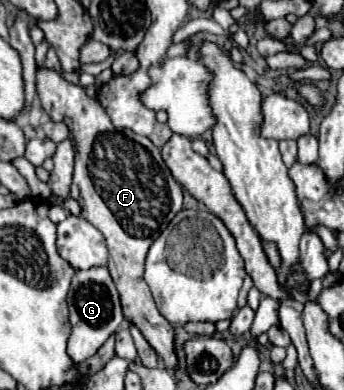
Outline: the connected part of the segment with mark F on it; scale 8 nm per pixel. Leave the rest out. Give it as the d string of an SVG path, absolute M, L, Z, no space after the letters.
M45 67L37 69L37 95L53 121L65 121L69 125L71 141L75 145L70 197L79 203L80 216L97 227L107 241L109 273L119 291L123 315L143 333L147 343L163 359L165 367L175 371L175 329L155 307L153 295L143 281L143 263L151 243L181 211L183 189L163 163L159 147L133 131L117 131L99 101L89 97L83 87L65 81L59 71L49 71Z

